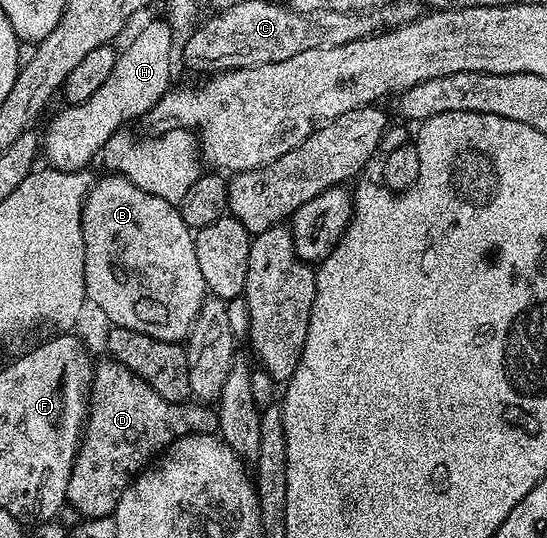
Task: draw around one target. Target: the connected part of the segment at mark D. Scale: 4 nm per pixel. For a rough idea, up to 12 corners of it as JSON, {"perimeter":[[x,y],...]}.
{"perimeter":[[98,361],[67,484],[108,518],[129,483],[217,412]]}

